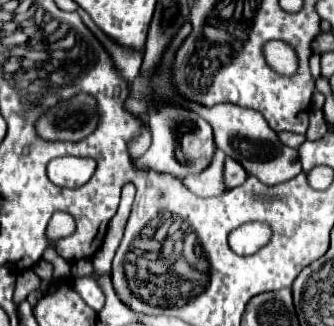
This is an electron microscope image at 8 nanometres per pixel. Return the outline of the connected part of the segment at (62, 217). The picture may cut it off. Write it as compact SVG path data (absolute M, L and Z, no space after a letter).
M61 211L55 213L55 215L51 217L51 221L49 221L47 237L53 239L53 241L57 241L57 239L69 235L69 231L75 231L75 221L73 221L73 217L71 217L69 213L61 213Z

